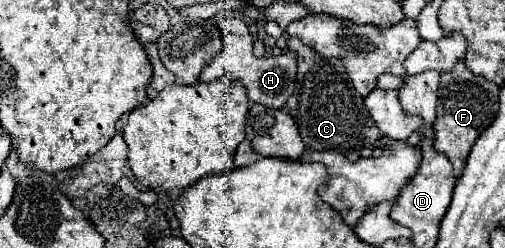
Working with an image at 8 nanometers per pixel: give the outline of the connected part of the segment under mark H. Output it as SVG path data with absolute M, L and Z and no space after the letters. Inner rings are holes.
M230 20L222 26L222 40L224 46L218 56L212 58L212 62L202 70L200 80L202 82L212 82L212 80L240 80L246 90L250 100L260 102L270 108L282 108L286 100L292 94L294 82L296 82L296 54L280 54L272 58L256 58L252 52L252 34L248 30L248 24L242 20Z

